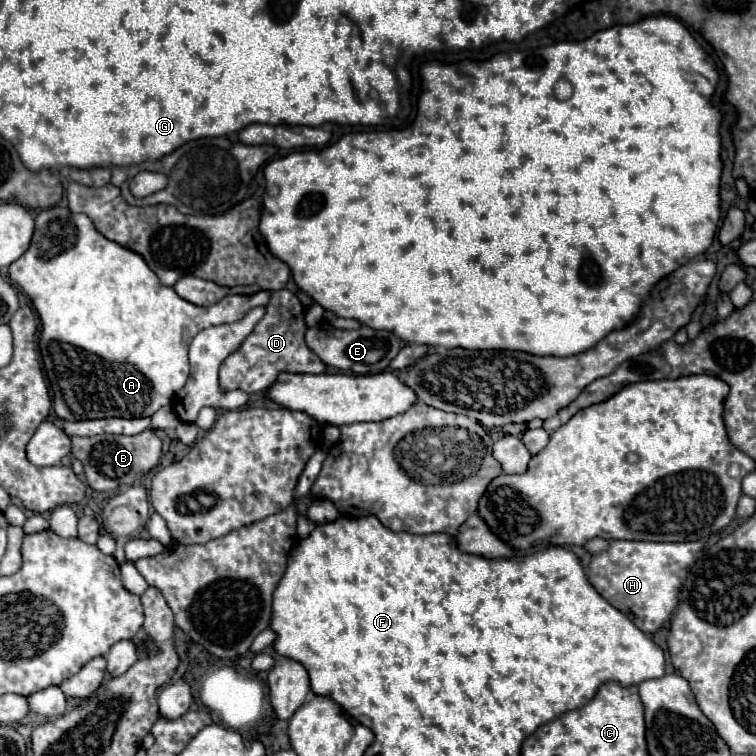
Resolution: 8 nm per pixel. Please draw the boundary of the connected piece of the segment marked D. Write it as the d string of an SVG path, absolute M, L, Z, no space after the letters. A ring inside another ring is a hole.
M279 289L271 293L271 299L267 303L265 317L257 323L253 333L241 343L239 349L229 353L229 357L223 361L219 369L219 381L223 391L241 389L245 393L259 393L267 389L277 373L323 373L325 365L321 359L309 351L309 347L303 341L305 335L305 309L299 303L299 299L289 289Z

